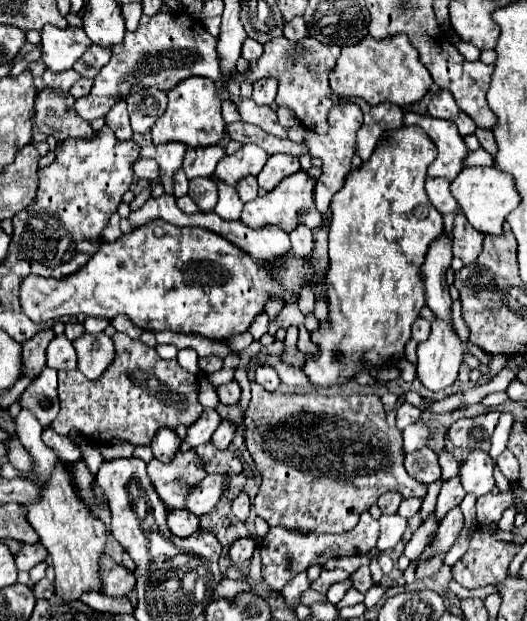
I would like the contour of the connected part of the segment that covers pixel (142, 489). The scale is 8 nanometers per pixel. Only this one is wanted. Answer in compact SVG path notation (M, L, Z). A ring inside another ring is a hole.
M118 458L118 460L110 460L104 462L96 474L96 482L102 490L102 494L108 498L108 506L110 506L110 514L112 514L112 524L110 524L110 532L114 534L114 538L126 546L126 552L132 556L132 560L136 562L136 576L138 576L138 584L146 584L140 582L140 578L148 578L148 524L156 524L163 535L178 546L178 540L185 539L172 535L166 524L166 506L162 504L158 492L154 490L150 476L146 472L146 462L144 460L130 460L130 458Z

